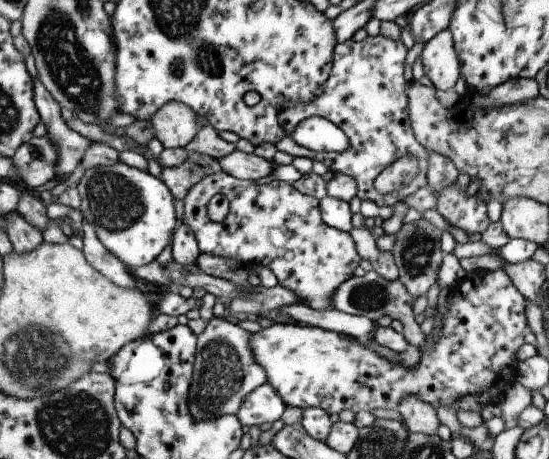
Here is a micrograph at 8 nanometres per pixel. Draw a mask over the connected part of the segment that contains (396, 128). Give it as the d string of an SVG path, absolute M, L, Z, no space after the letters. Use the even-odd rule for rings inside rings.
M382 35L376 37L366 37L360 42L353 39L346 40L342 43L337 43L334 48L332 71L327 79L325 85L325 92L318 96L310 103L300 105L293 105L290 103L285 109L278 113L277 120L280 125L286 130L289 135L294 133L296 126L305 119L309 118L323 118L331 121L335 126L338 126L345 132L349 138L349 146L347 150L342 150L340 153L335 151L317 152L298 145L293 137L283 138L282 141L277 142L276 147L278 150L287 152L291 156L307 156L315 160L320 160L327 166L328 170L333 172L342 172L348 174L350 177L355 178L357 181L358 191L356 196L360 200L371 200L377 206L394 206L397 202L403 201L403 198L411 196L419 188L427 186L428 180L426 177L428 171L428 158L430 152L428 147L424 147L414 135L410 114L408 111L408 93L405 91L405 56L407 56L408 49L400 42L387 39ZM405 155L417 156L420 160L420 171L415 180L410 182L409 186L403 187L398 191L381 194L377 192L374 185L374 180L389 166L393 164L398 158Z

